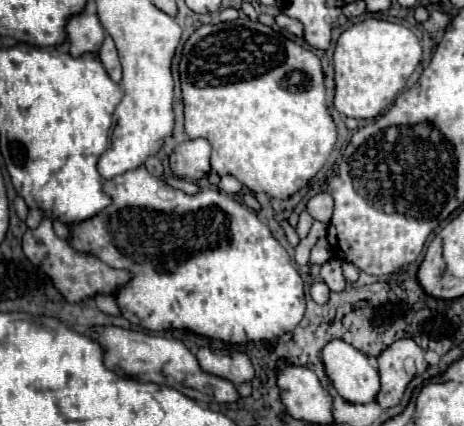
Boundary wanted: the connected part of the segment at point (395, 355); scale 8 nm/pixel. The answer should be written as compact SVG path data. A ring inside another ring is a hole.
M412 339L392 343L388 349L382 351L378 363L380 363L382 389L376 401L380 403L382 409L398 405L408 383L416 375L422 375L428 367L424 351Z

